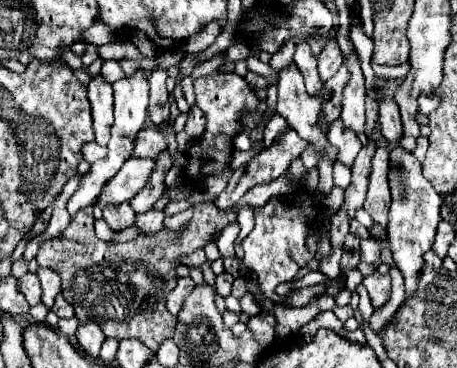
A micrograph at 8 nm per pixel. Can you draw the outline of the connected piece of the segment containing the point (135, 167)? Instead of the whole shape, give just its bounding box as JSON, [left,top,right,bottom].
[97,158,155,208]

